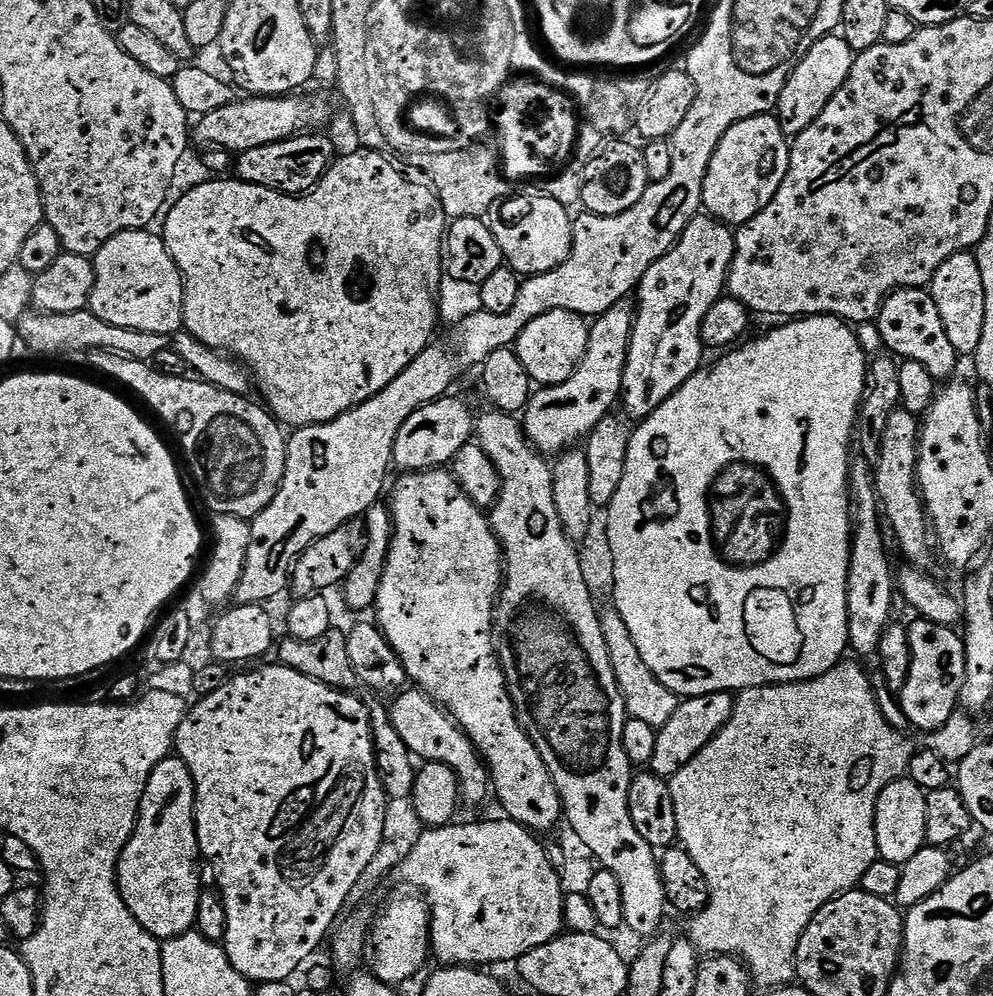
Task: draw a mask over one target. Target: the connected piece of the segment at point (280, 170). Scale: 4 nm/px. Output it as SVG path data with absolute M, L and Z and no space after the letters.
M316 130L307 134L297 134L288 140L274 142L270 146L258 146L254 150L239 153L234 160L234 172L247 184L266 186L275 192L284 192L287 196L298 196L311 192L326 170L332 164L338 149L332 145L328 136L319 136Z

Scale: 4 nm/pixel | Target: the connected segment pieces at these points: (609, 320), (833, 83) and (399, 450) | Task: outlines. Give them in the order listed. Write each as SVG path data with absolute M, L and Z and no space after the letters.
M628 298L619 300L610 310L595 317L588 330L586 354L574 374L570 374L566 382L549 384L533 391L532 399L522 413L522 427L529 444L537 452L547 453L548 444L544 440L560 440L556 444L557 453L569 451L570 445L579 445L598 426L598 422L615 409L612 408L615 404L617 407L624 390L624 367L633 319L634 304Z
M840 34L826 35L818 42L814 42L810 50L806 50L798 66L794 66L786 86L782 86L782 94L774 109L785 136L789 138L799 136L802 130L806 130L806 126L814 122L814 118L818 118L818 114L822 114L822 110L826 110L830 98L834 98L834 94L838 94L838 90L846 82L853 59L852 47Z
M455 394L444 396L429 404L424 404L398 430L398 438L394 442L392 463L401 473L427 472L440 470L451 465L452 459L462 450L462 446L470 443L474 436L474 412L467 408Z

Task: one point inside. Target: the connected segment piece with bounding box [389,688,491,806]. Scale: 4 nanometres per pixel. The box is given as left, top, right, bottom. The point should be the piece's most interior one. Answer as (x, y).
(426, 729)

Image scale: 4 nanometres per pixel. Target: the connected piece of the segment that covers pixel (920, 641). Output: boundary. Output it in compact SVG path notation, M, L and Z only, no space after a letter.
M913 619L913 624L907 625L910 638L910 674L906 678L906 686L898 694L900 708L904 716L916 728L921 728L925 734L937 732L950 718L957 715L960 702L962 682L966 678L966 650L963 635L956 628L947 628L929 620Z

